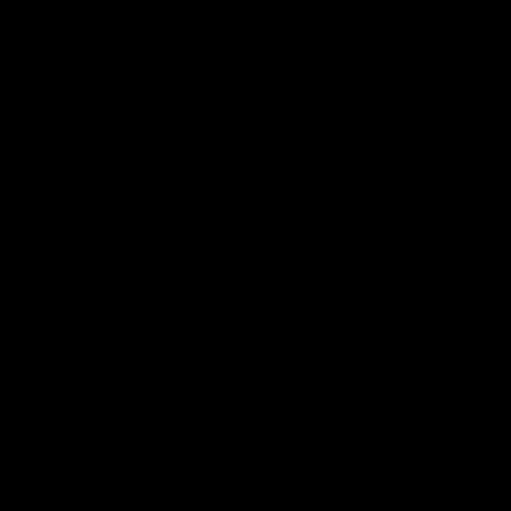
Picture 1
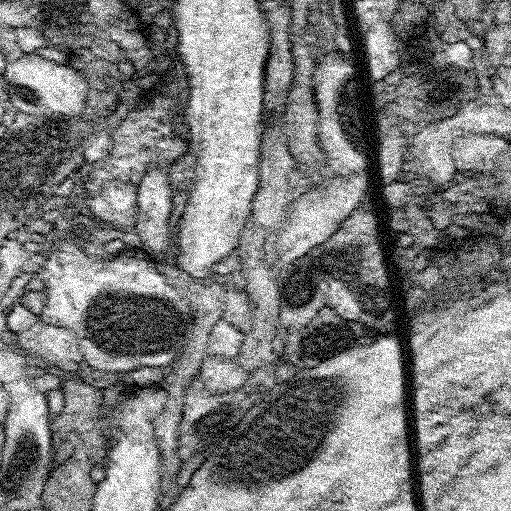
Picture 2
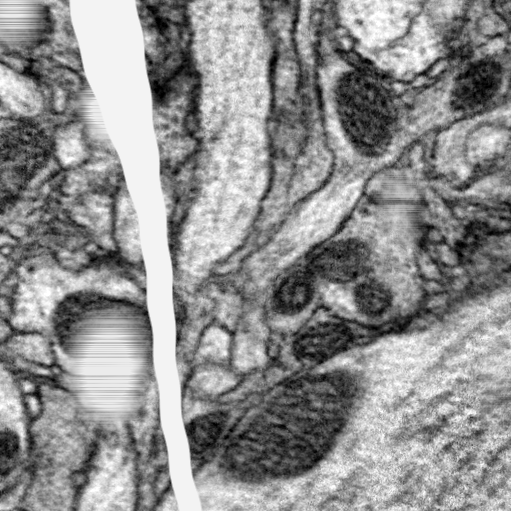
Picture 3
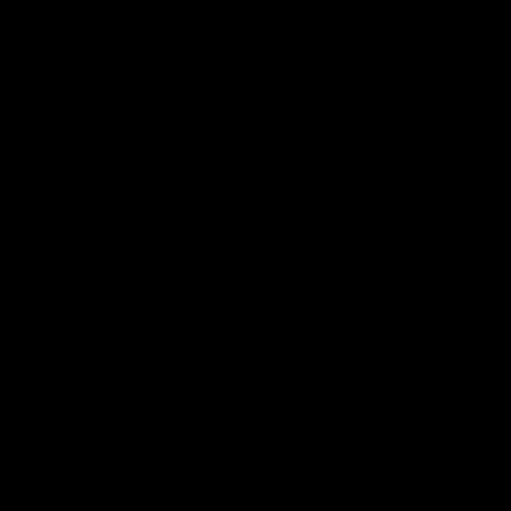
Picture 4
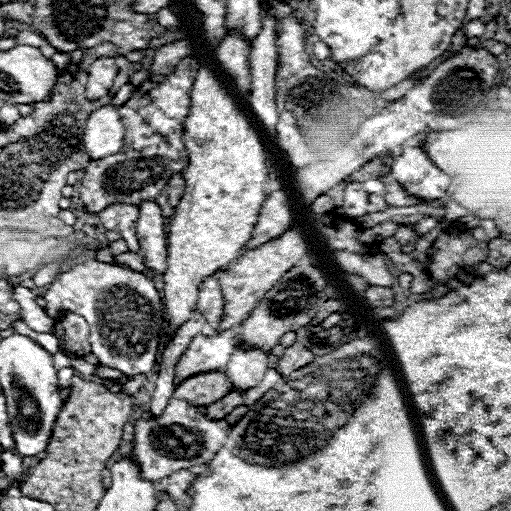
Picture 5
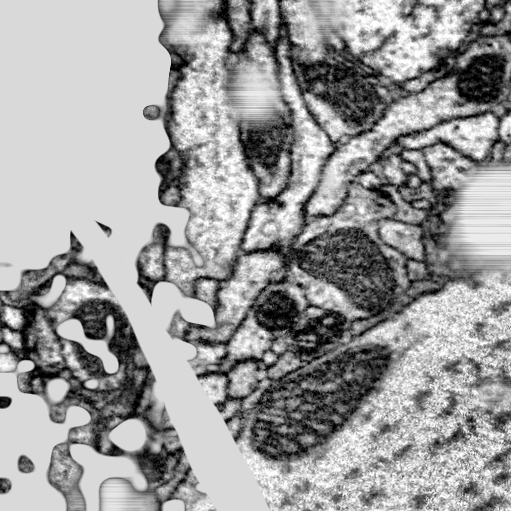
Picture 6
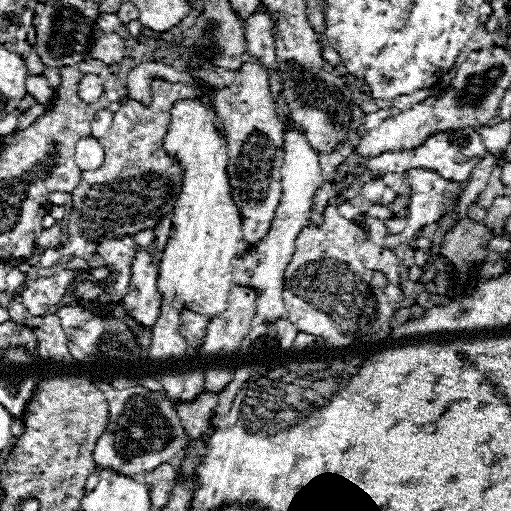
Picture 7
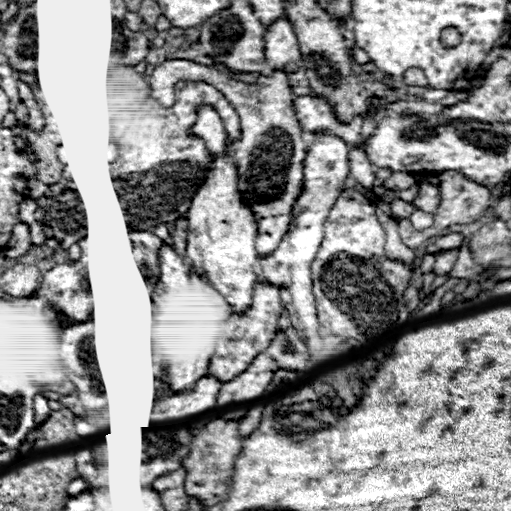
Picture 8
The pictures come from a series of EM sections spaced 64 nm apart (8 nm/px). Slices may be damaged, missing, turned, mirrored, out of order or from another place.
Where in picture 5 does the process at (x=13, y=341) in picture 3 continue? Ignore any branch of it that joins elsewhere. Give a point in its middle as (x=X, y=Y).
(x=73, y=334)

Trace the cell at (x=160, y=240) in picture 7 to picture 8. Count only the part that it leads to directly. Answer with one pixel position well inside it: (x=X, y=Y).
(x=179, y=237)

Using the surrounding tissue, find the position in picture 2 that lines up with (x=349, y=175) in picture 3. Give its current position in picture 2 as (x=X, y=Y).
(x=346, y=175)

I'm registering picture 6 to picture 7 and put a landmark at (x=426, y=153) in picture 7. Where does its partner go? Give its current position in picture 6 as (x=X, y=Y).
(x=439, y=134)

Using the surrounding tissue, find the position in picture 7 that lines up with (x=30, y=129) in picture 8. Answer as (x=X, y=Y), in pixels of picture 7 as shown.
(x=56, y=130)

